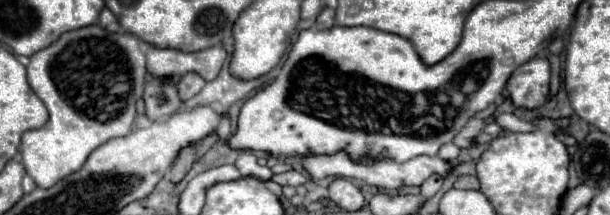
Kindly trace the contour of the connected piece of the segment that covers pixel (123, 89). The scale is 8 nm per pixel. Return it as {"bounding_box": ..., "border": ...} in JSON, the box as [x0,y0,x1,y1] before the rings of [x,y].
{"bounding_box":[20,24,146,188],"border":[[[98,24],[64,32],[52,46],[32,54],[28,64],[28,84],[50,112],[50,120],[38,130],[28,130],[22,136],[20,144],[22,164],[28,176],[36,182],[36,186],[52,188],[62,178],[80,170],[92,150],[96,150],[110,138],[126,136],[132,130],[136,118],[136,100],[142,98],[144,82],[146,82],[146,56],[142,52],[140,38],[136,38],[134,34],[108,32]]]}

